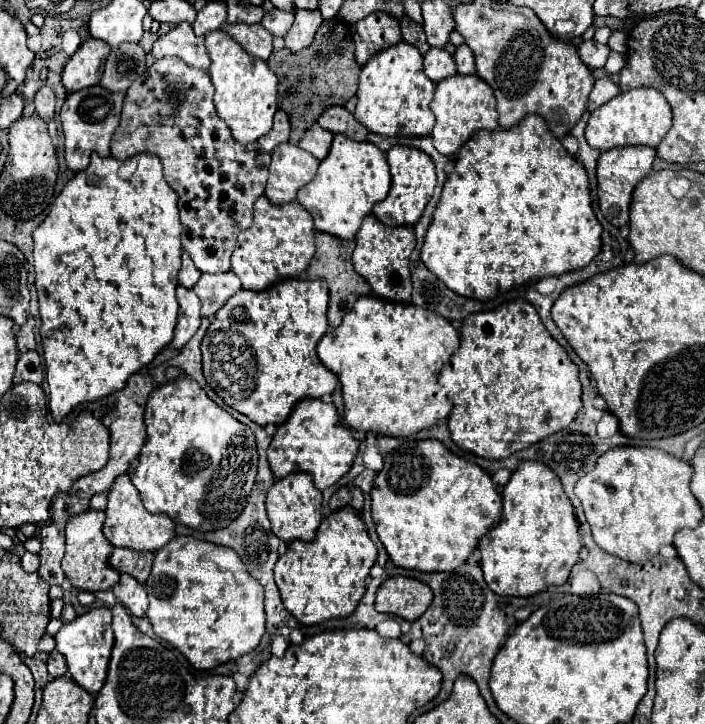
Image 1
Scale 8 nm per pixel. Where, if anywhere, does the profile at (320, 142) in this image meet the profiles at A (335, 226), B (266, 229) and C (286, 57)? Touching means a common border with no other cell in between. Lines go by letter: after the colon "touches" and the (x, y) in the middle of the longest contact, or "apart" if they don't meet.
A: touches (329, 150)
B: apart
C: touches (305, 132)

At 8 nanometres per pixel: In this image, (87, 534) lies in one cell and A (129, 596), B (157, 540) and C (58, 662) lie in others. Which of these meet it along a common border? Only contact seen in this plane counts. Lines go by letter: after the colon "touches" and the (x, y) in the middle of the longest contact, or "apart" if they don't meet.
A: touches (118, 580)
B: touches (104, 533)
C: apart

